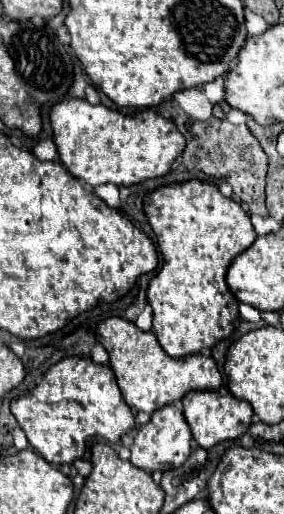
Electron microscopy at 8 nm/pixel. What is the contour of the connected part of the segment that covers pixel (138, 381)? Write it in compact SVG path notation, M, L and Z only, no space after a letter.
M107 318L97 326L97 340L105 346L111 358L111 368L117 376L125 402L137 412L153 414L159 406L181 400L191 390L219 390L223 376L211 356L191 354L171 358L165 354L153 332L143 332L125 318Z

